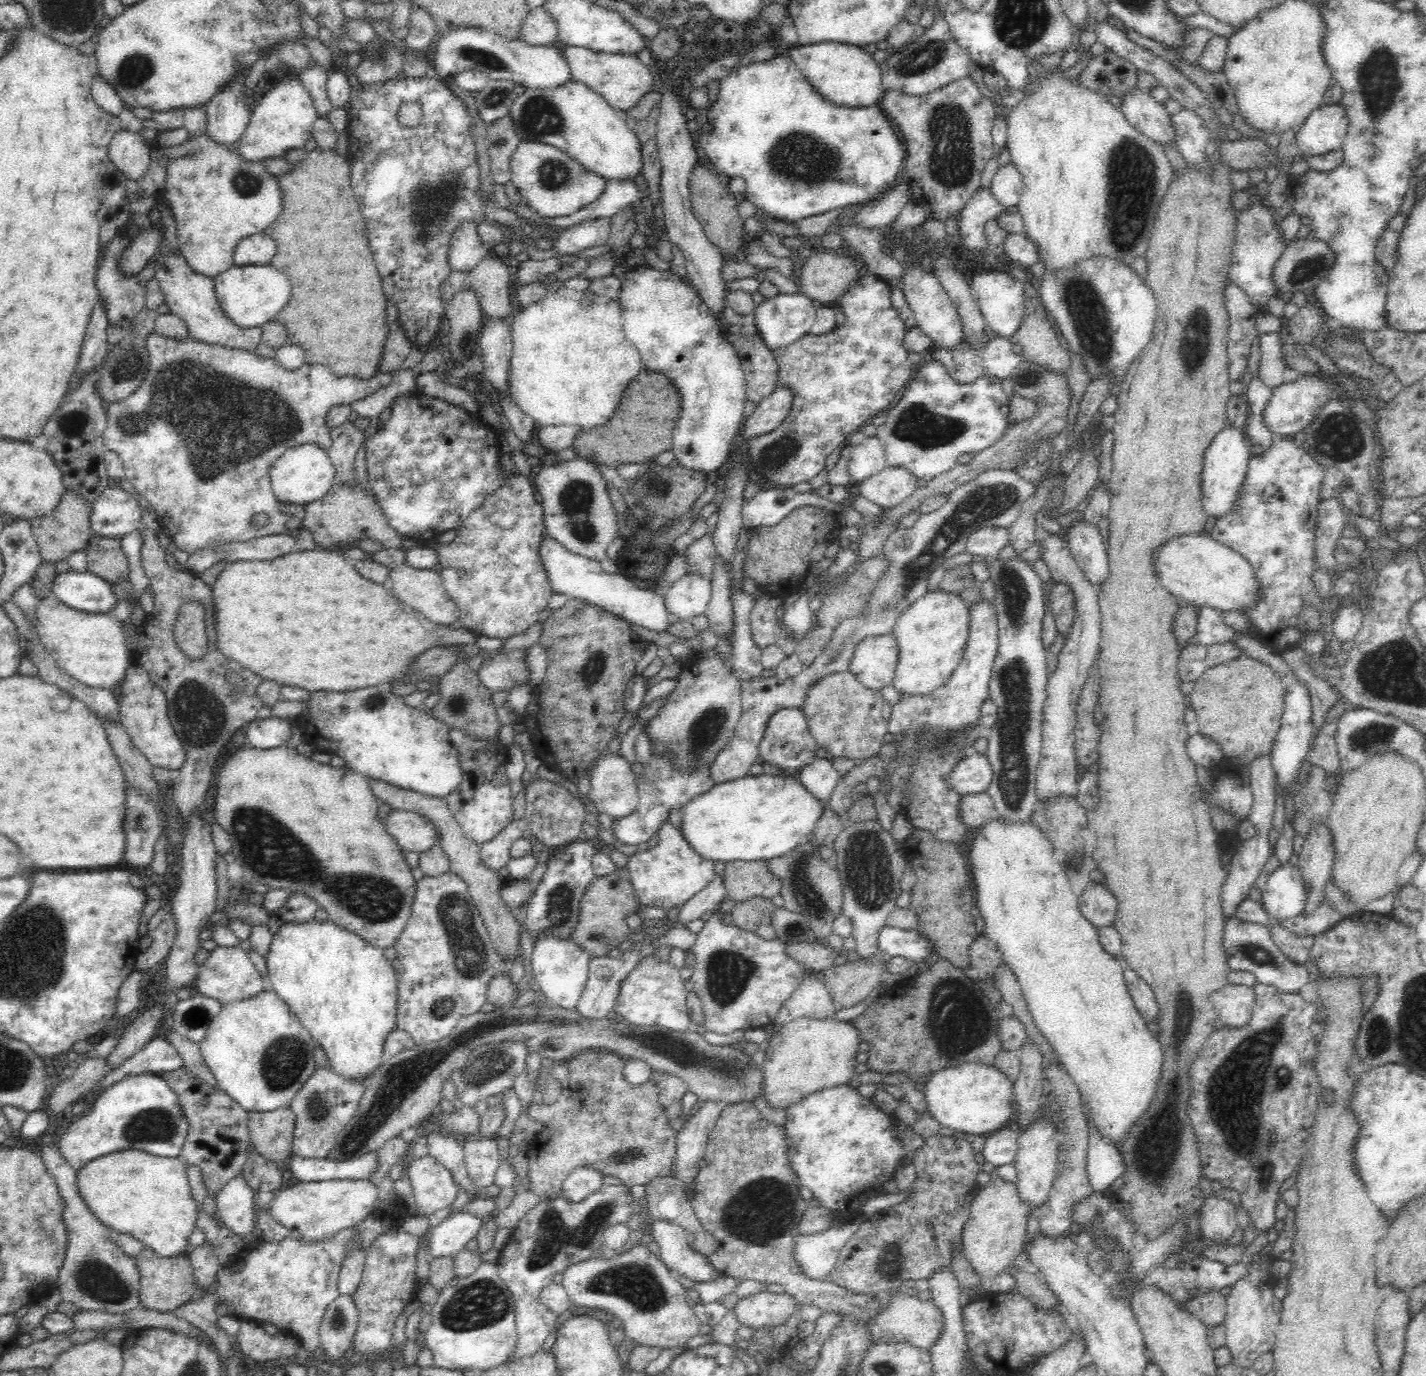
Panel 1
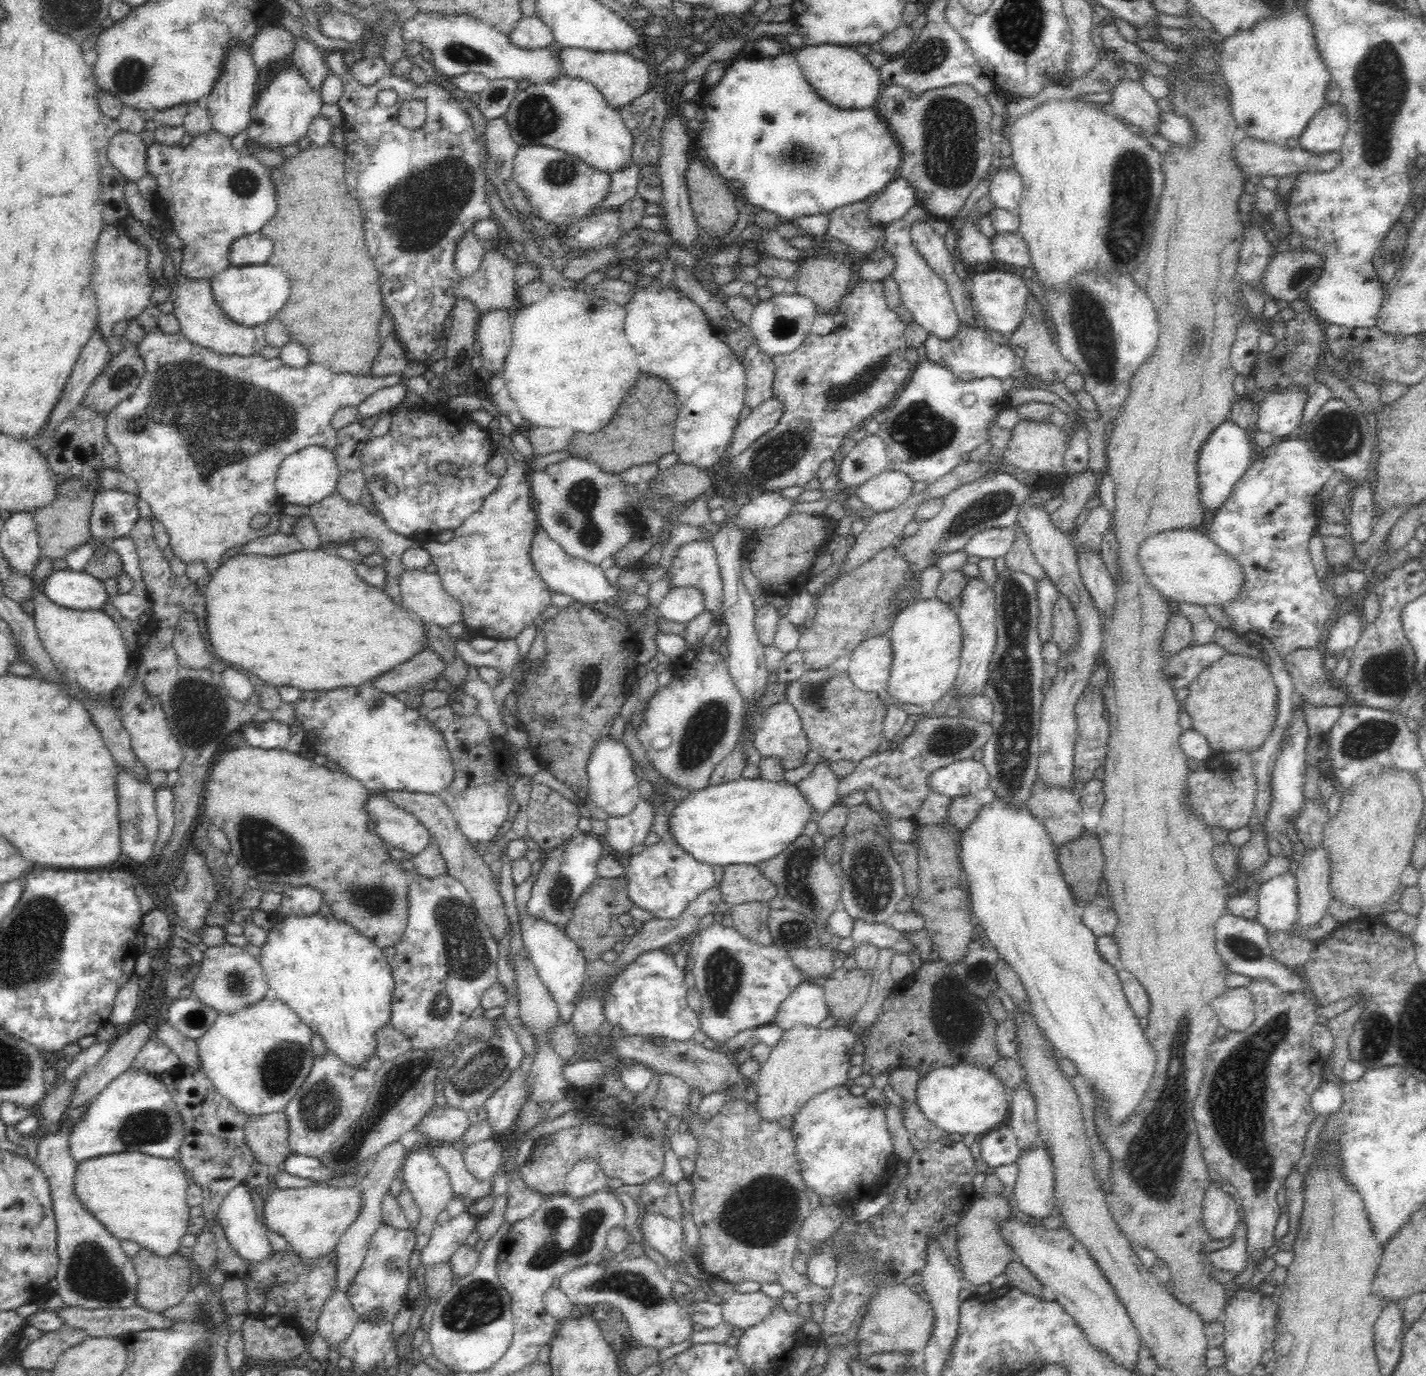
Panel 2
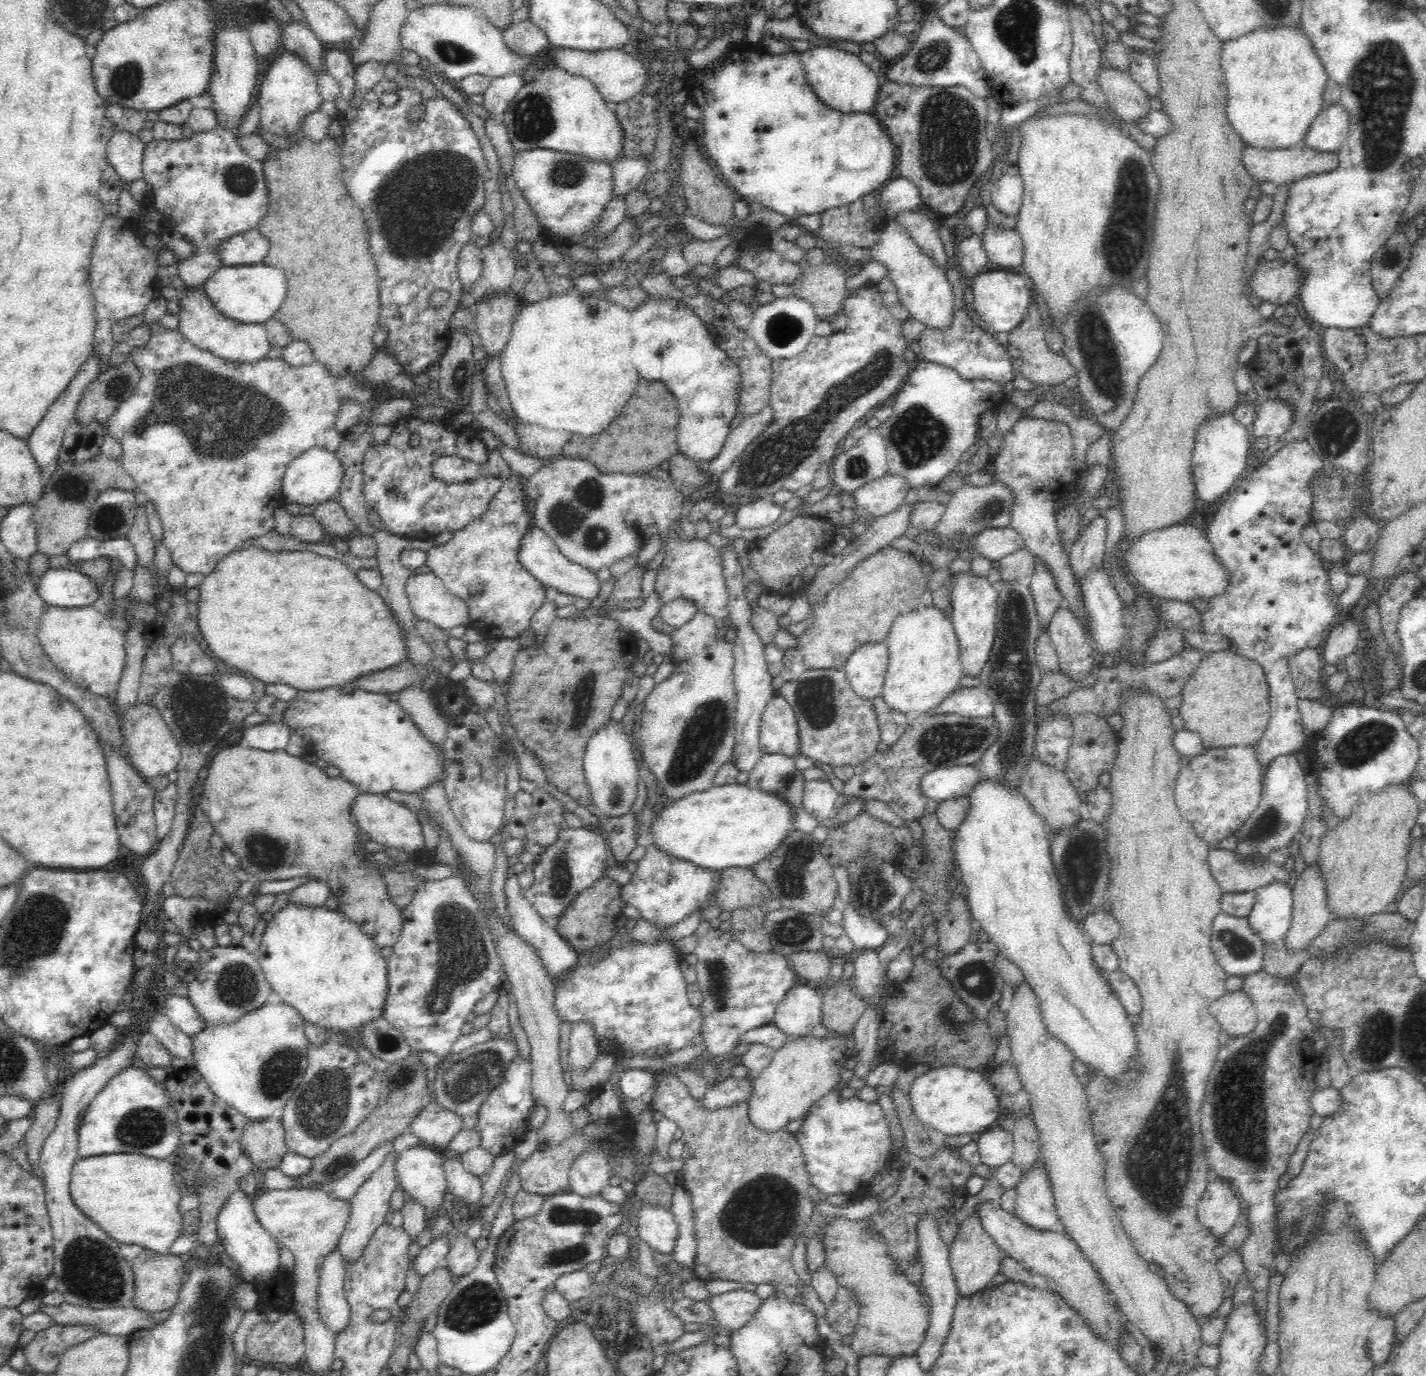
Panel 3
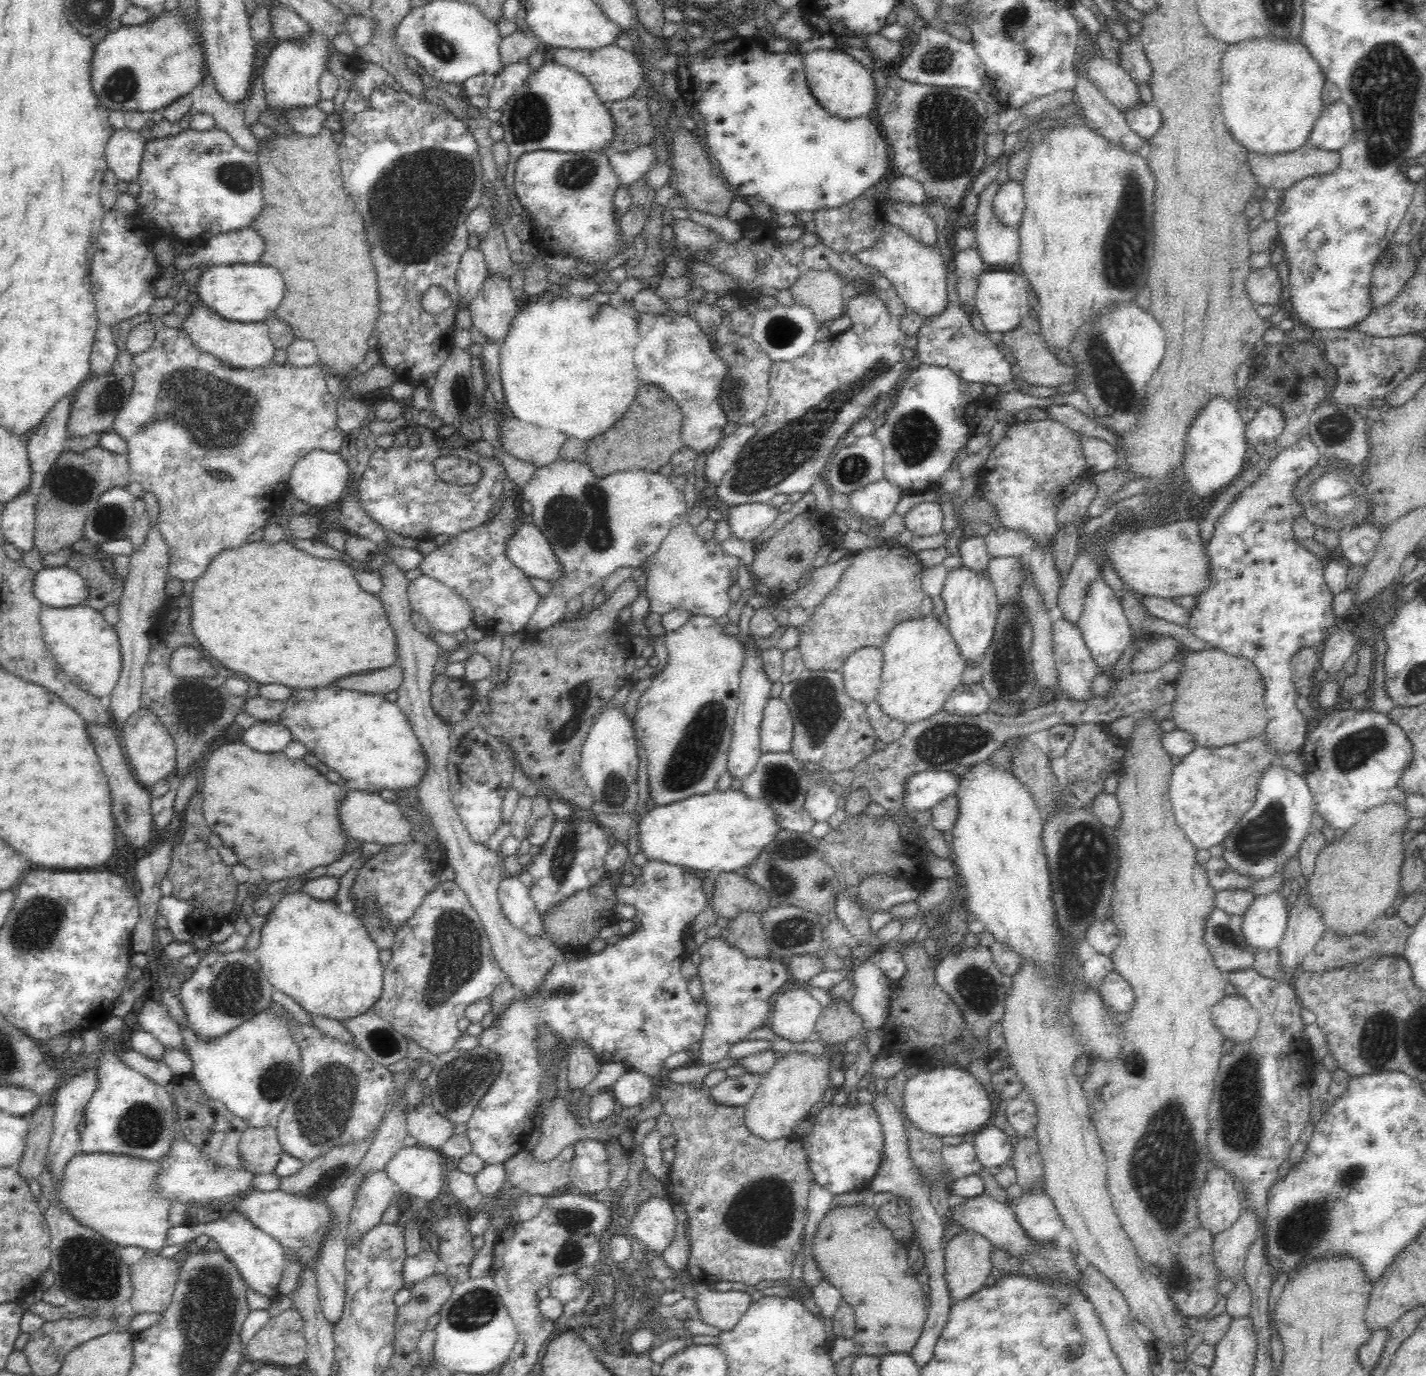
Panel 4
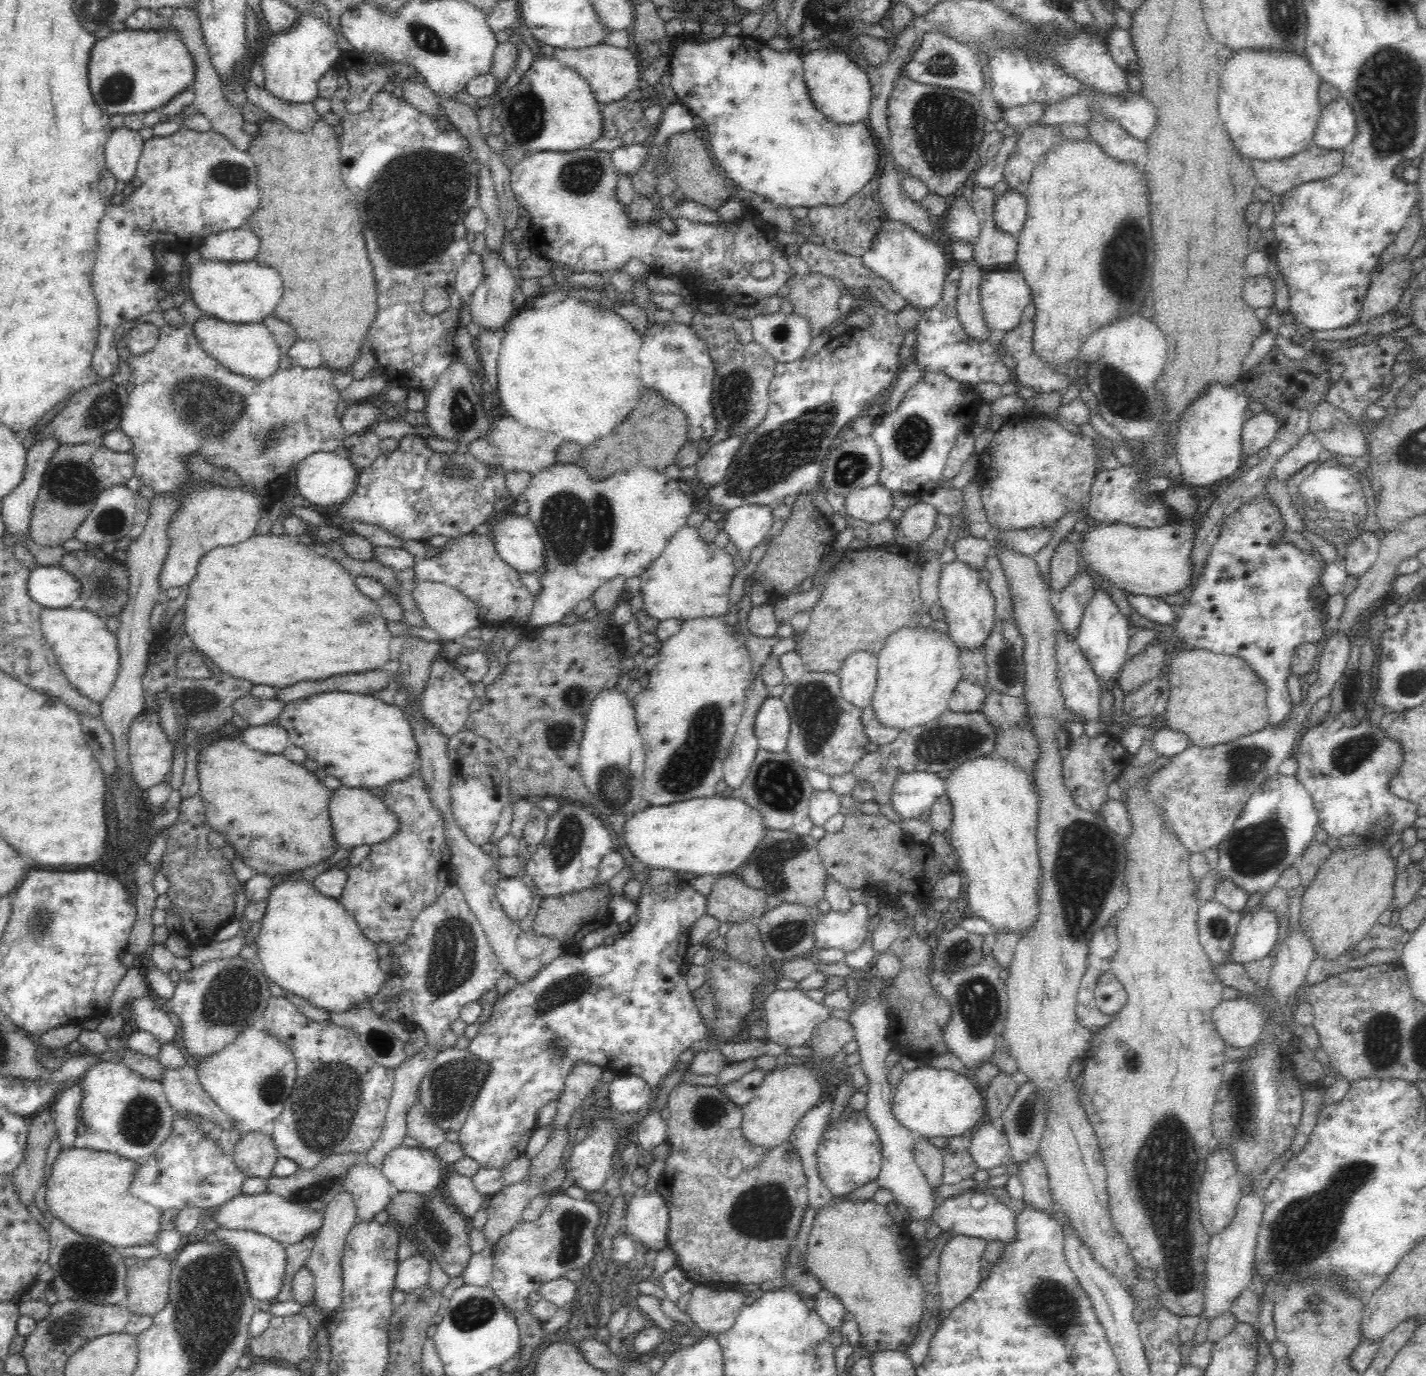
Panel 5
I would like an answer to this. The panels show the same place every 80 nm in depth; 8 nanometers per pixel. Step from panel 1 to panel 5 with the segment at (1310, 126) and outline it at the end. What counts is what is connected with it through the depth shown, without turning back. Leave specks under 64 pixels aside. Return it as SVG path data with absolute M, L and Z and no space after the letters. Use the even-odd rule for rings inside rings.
M1341 95L1321 107L1313 144L1330 150L1342 150L1354 140L1357 124L1353 106Z

